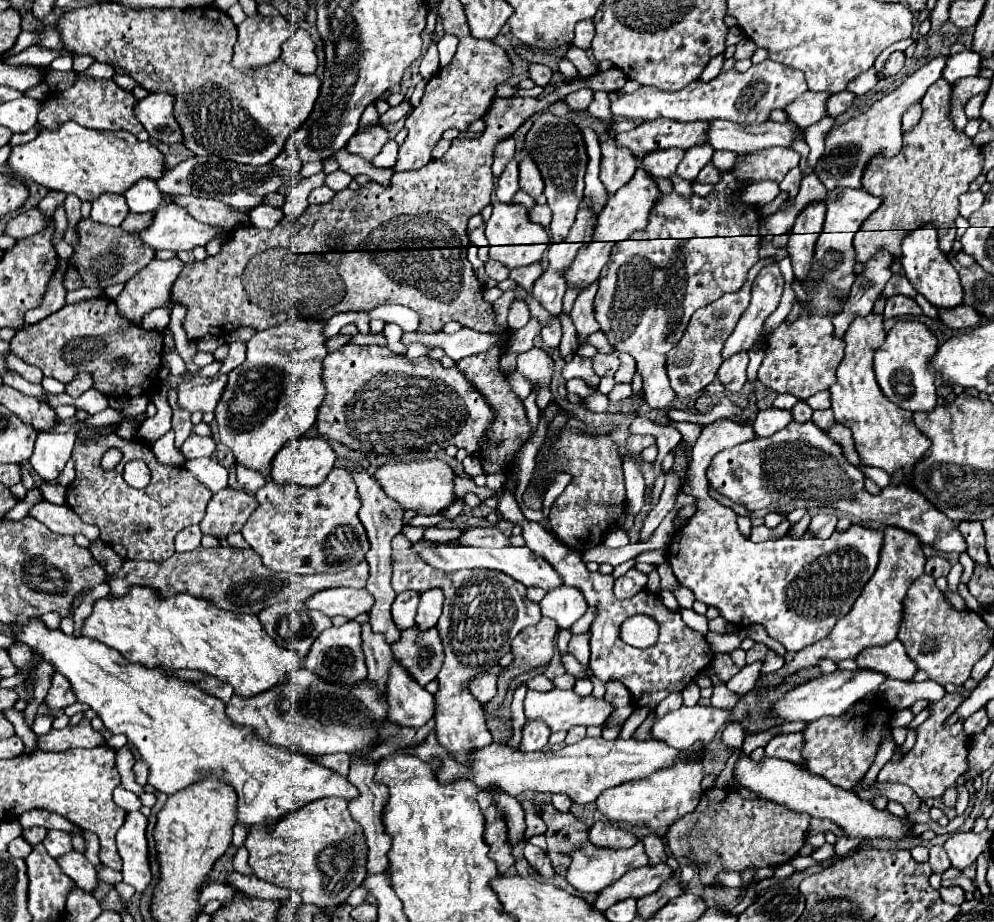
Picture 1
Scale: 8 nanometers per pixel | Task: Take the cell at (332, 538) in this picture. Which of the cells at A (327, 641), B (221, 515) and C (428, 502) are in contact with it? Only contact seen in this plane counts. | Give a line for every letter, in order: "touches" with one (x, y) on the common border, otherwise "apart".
A: apart
B: touches (251, 513)
C: apart

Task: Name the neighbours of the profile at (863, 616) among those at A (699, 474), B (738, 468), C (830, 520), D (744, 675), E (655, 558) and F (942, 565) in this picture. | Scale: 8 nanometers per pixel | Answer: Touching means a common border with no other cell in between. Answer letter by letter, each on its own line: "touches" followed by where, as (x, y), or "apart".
A: touches (855, 599)
B: touches (906, 530)
C: apart
D: touches (757, 681)
E: apart
F: touches (924, 566)

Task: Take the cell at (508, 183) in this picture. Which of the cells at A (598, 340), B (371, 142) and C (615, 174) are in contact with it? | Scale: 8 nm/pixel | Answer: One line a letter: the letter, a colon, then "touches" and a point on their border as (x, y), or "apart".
A: apart
B: apart
C: apart

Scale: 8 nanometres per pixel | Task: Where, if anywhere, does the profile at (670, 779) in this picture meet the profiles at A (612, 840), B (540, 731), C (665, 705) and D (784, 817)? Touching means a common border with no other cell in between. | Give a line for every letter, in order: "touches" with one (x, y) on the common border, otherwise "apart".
A: touches (610, 821)
B: apart
C: apart
D: touches (686, 814)

